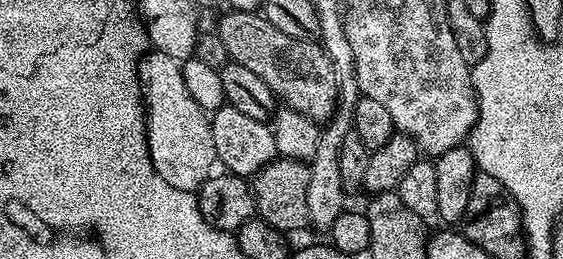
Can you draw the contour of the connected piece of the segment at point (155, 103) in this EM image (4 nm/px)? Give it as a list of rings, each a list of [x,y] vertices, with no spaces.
[[[166,50],[152,52],[142,56],[139,61],[139,79],[147,109],[149,157],[153,159],[157,173],[171,182],[171,186],[193,192],[209,179],[218,163],[215,142],[209,129],[211,120],[199,102],[191,98],[183,83],[182,61]]]

